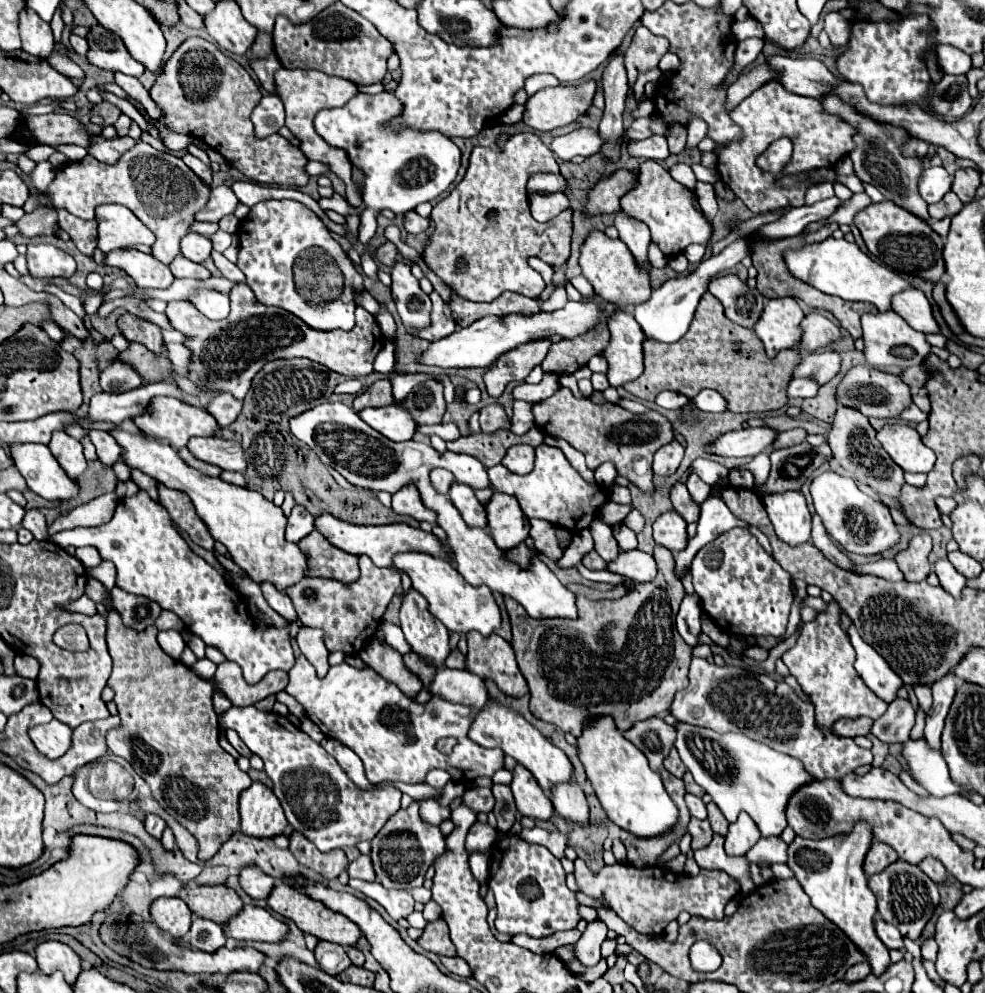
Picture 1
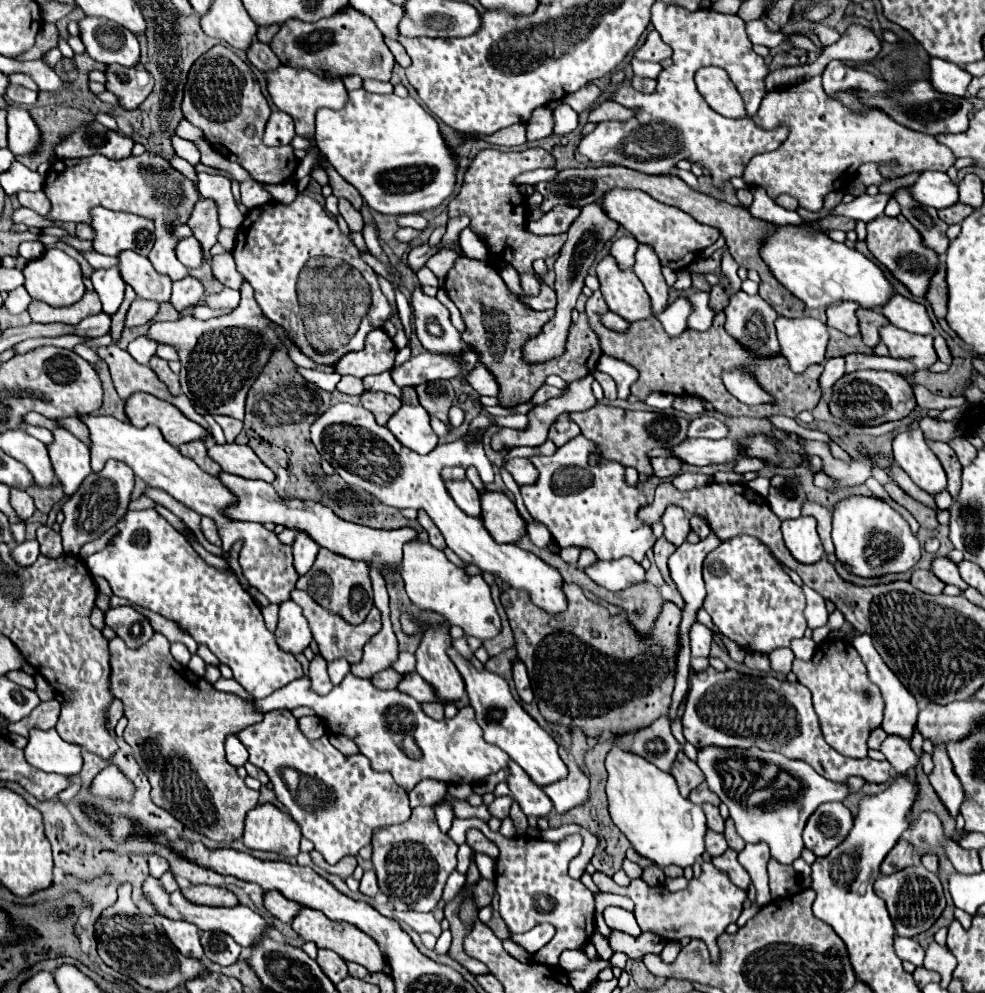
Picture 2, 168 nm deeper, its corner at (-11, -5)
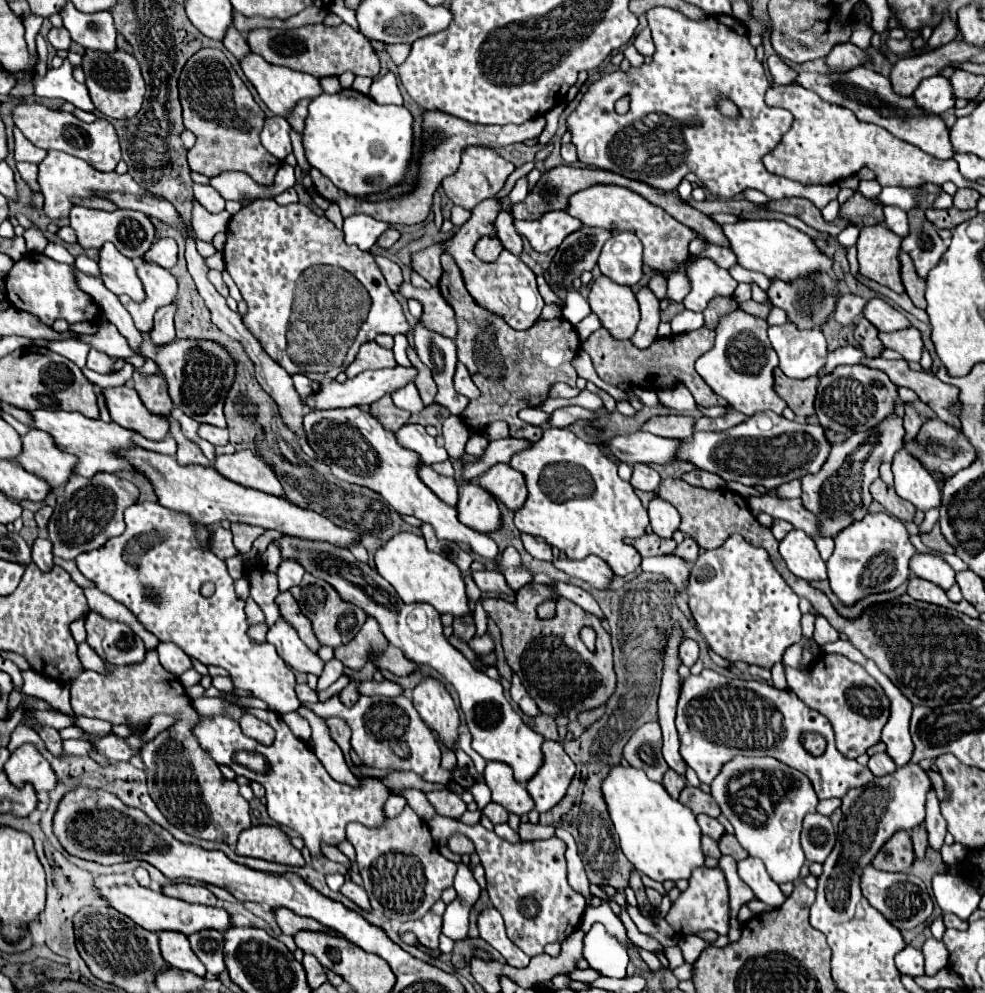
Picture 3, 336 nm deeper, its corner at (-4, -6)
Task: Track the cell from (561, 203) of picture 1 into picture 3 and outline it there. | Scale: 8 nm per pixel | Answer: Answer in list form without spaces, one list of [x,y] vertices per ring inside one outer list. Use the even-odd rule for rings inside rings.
[[[549,211],[535,221],[515,221],[515,229],[539,253],[557,249],[569,233],[581,229],[583,223],[569,217],[565,211]]]

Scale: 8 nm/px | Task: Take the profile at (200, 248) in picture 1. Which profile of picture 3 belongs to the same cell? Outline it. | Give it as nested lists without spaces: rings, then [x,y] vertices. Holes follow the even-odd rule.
[[[159,239],[151,245],[151,249],[143,255],[145,261],[161,265],[163,269],[171,269],[177,263],[177,243],[175,239]]]

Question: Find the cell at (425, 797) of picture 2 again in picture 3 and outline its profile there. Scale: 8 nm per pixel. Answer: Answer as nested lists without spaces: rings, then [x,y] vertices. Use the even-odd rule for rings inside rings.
[[[389,797],[387,801],[385,801],[385,817],[397,817],[399,813],[401,813],[401,809],[405,807],[405,799],[403,797]]]

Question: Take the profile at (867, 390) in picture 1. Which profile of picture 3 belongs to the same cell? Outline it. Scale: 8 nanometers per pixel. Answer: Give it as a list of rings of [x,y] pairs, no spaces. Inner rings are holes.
[[[839,365],[831,373],[821,375],[815,397],[815,411],[823,427],[833,429],[837,433],[849,433],[871,429],[873,425],[881,423],[885,417],[893,413],[895,399],[897,387],[885,373],[867,365]]]

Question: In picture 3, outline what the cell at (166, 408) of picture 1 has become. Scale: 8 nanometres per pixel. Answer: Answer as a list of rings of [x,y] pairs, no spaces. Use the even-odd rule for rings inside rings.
[[[109,387],[101,389],[101,395],[105,397],[109,415],[117,425],[153,441],[161,441],[169,433],[169,421],[165,417],[149,413],[145,405],[141,405],[141,399],[133,387]]]

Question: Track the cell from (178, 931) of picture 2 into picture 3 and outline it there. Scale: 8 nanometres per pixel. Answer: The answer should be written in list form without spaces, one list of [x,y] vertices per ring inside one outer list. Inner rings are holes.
[[[163,931],[159,933],[159,945],[161,945],[161,955],[171,967],[191,971],[199,977],[205,977],[205,967],[197,959],[197,955],[191,951],[189,941],[183,933],[173,933],[173,931]]]

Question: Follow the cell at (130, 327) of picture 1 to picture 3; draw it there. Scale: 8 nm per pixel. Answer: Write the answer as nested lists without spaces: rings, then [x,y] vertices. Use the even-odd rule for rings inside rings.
[[[133,373],[133,389],[139,393],[143,405],[161,417],[169,417],[173,409],[173,401],[167,393],[167,383],[159,375],[143,377],[139,373]]]

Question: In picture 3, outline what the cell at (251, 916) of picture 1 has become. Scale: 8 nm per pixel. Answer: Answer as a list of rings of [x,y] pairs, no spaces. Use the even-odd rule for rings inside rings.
[[[97,875],[93,879],[93,887],[97,891],[97,895],[113,909],[117,909],[121,915],[131,917],[131,921],[135,921],[137,925],[149,929],[149,931],[177,931],[177,933],[197,933],[201,929],[217,929],[217,931],[225,931],[231,921],[229,921],[229,913],[225,909],[217,909],[217,907],[205,907],[205,905],[191,905],[185,903],[181,899],[173,899],[163,895],[161,891],[151,891],[147,887],[141,887],[139,883],[135,883],[133,879],[129,881],[129,875]]]

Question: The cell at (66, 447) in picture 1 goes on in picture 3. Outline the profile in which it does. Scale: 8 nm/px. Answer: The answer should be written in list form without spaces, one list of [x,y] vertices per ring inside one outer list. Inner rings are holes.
[[[31,429],[21,437],[23,449],[15,457],[17,463],[25,467],[25,471],[35,473],[45,479],[51,487],[61,487],[73,475],[73,465],[77,463],[75,455],[69,455],[55,447],[53,437],[39,429]]]

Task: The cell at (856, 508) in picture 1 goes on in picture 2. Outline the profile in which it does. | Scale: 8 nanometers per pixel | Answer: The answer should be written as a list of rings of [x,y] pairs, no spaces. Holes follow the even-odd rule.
[[[848,496],[834,504],[832,540],[836,558],[848,564],[850,572],[872,578],[890,572],[906,572],[920,560],[920,542],[908,522],[886,502],[868,496]]]

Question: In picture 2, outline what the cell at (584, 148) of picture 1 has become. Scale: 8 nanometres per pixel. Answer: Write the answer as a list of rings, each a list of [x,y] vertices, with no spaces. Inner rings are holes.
[[[656,2],[652,6],[652,26],[672,48],[672,66],[660,72],[654,94],[636,92],[632,86],[618,86],[612,100],[626,108],[638,108],[640,112],[626,122],[600,122],[582,138],[578,152],[592,162],[620,164],[644,174],[674,174],[676,162],[686,158],[708,168],[714,186],[724,186],[732,176],[742,176],[752,156],[778,148],[788,134],[786,126],[762,130],[752,120],[766,94],[764,76],[768,68],[764,58],[752,50],[744,20],[738,14],[720,14],[712,8],[688,12],[674,4]],[[704,66],[718,66],[728,72],[744,100],[746,118],[726,118],[706,104],[694,84],[696,70]]]

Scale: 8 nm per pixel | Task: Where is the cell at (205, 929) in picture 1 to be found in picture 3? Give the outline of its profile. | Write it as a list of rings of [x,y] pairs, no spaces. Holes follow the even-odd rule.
[[[205,929],[197,931],[187,937],[191,943],[193,953],[201,959],[201,963],[207,967],[207,973],[219,975],[225,971],[223,965],[223,933],[217,929]]]

